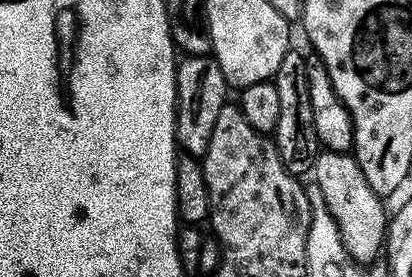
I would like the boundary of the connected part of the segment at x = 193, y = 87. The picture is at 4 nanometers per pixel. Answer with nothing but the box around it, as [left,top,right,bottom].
[176,54,228,156]

